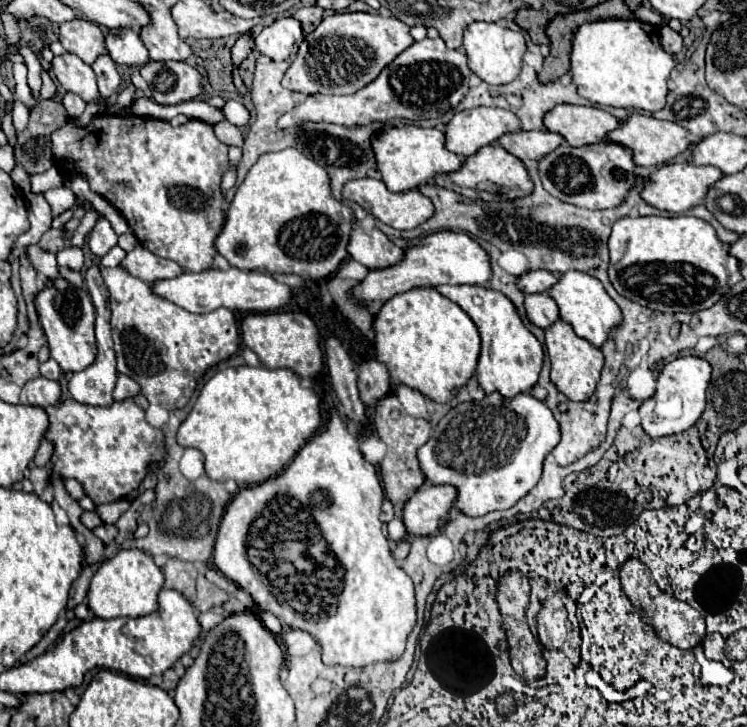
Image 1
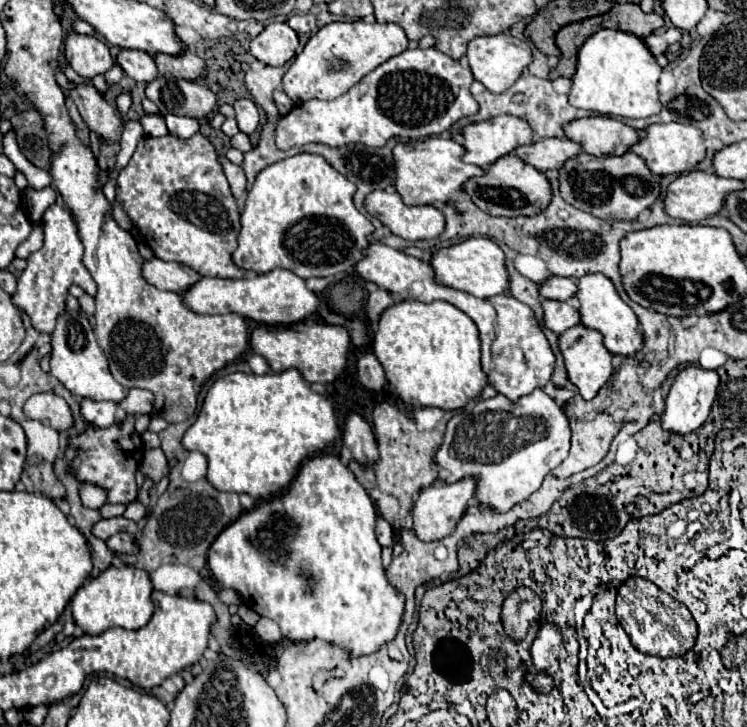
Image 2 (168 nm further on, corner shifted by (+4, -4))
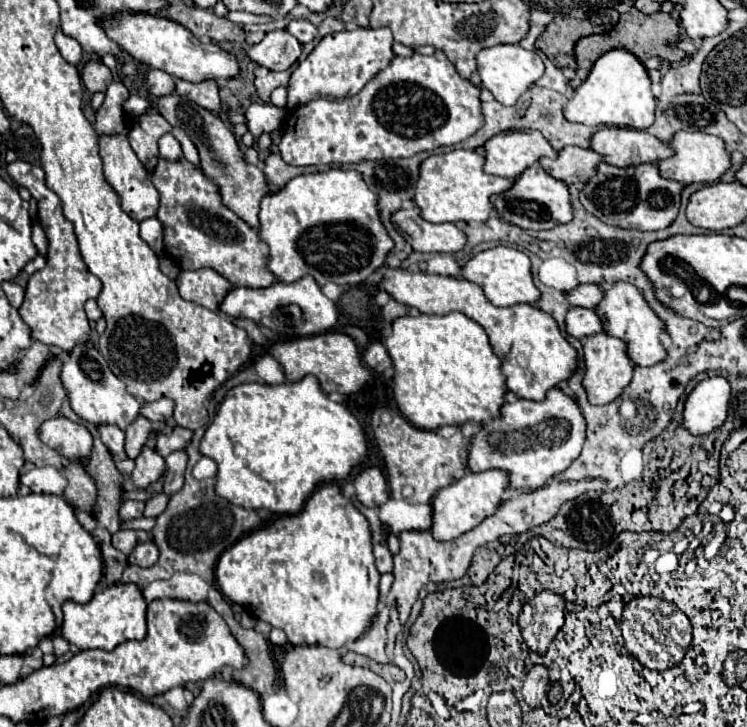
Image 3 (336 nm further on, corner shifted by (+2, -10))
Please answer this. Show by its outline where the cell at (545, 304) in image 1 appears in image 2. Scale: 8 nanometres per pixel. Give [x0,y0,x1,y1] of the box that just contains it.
[543,300,579,334]

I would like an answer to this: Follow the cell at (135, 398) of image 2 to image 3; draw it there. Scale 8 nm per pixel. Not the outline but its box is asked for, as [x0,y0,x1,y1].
[141,398,175,422]

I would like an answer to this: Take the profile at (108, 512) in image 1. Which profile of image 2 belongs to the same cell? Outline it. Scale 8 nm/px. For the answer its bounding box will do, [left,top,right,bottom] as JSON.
[125,502,145,522]

